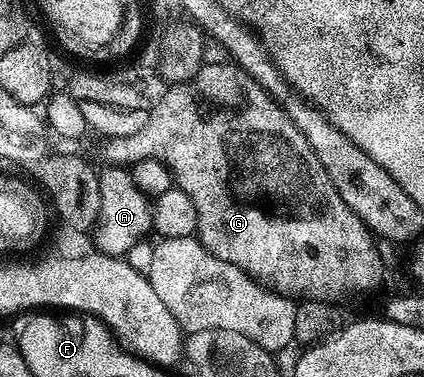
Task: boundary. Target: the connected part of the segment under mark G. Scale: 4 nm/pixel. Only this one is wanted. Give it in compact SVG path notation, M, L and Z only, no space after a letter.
M230 61L211 62L204 64L192 79L185 83L168 85L165 92L151 107L149 120L145 120L145 128L133 132L133 136L117 136L107 138L103 146L104 163L130 167L132 164L155 158L171 174L171 181L178 189L182 190L191 199L193 208L197 208L197 237L210 254L217 256L217 260L225 260L241 272L245 272L254 282L260 286L266 286L268 290L282 294L283 297L292 300L314 300L316 302L334 303L335 298L351 298L354 294L367 294L375 290L383 282L383 258L375 247L377 238L375 234L367 229L362 222L345 204L329 172L322 166L321 160L313 152L309 140L297 128L297 124L287 114L280 103L276 102L257 80L248 76L240 66Z

